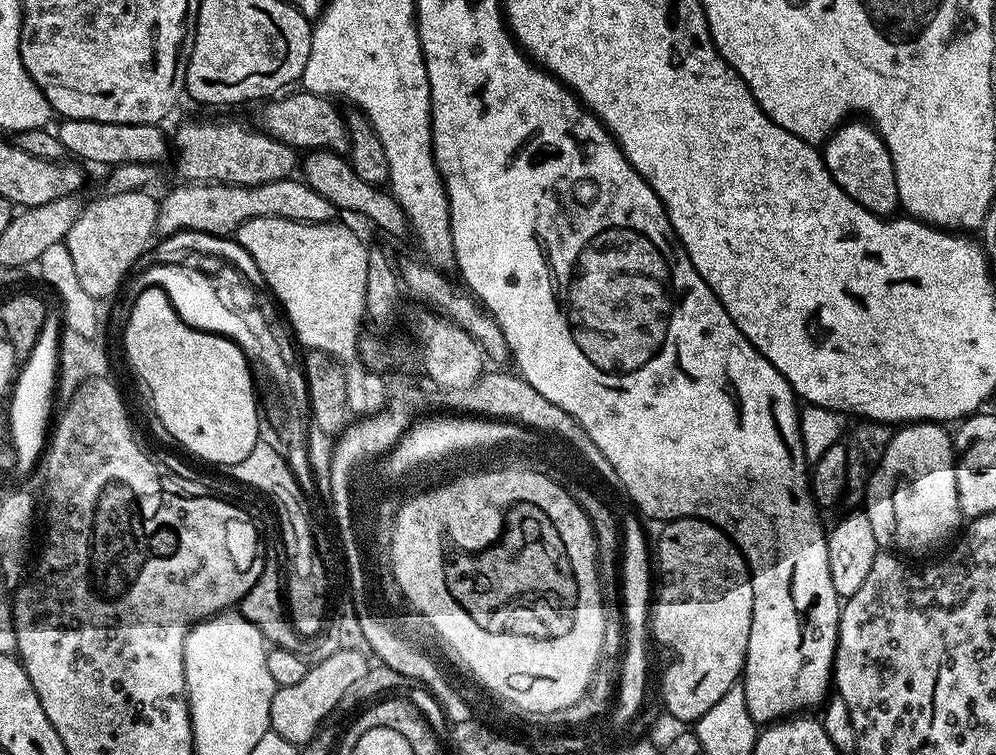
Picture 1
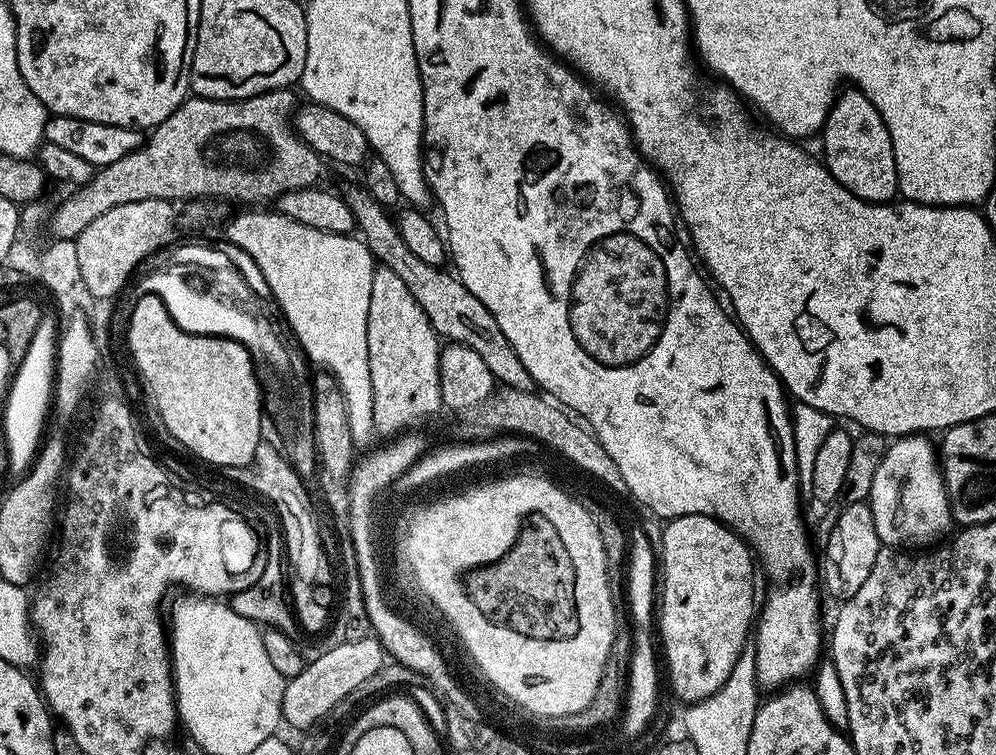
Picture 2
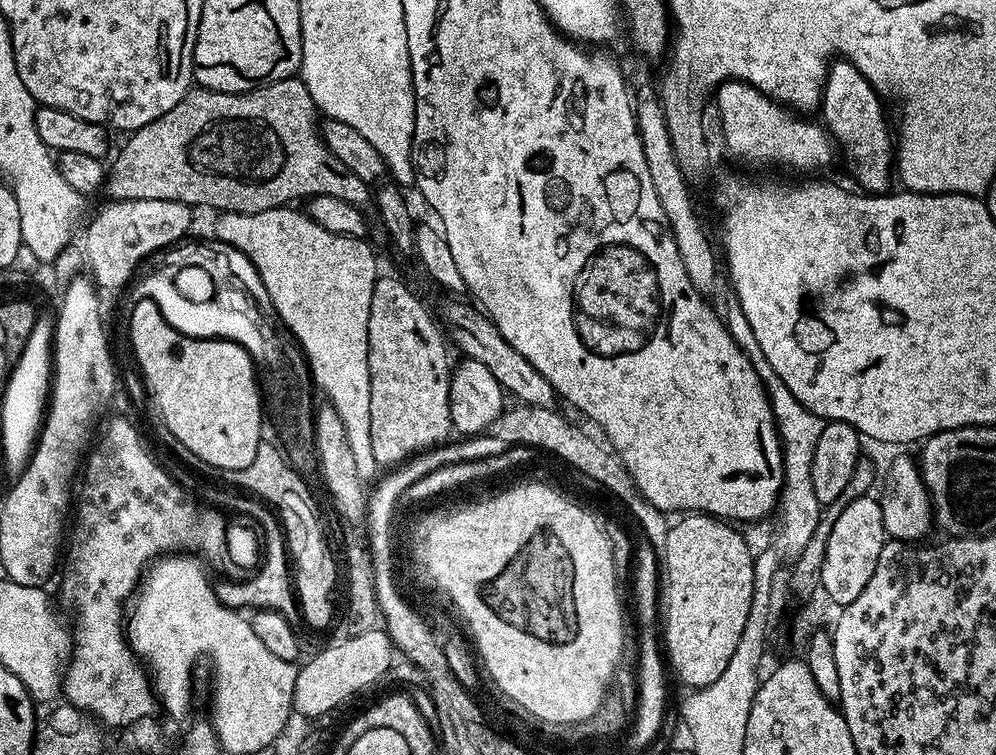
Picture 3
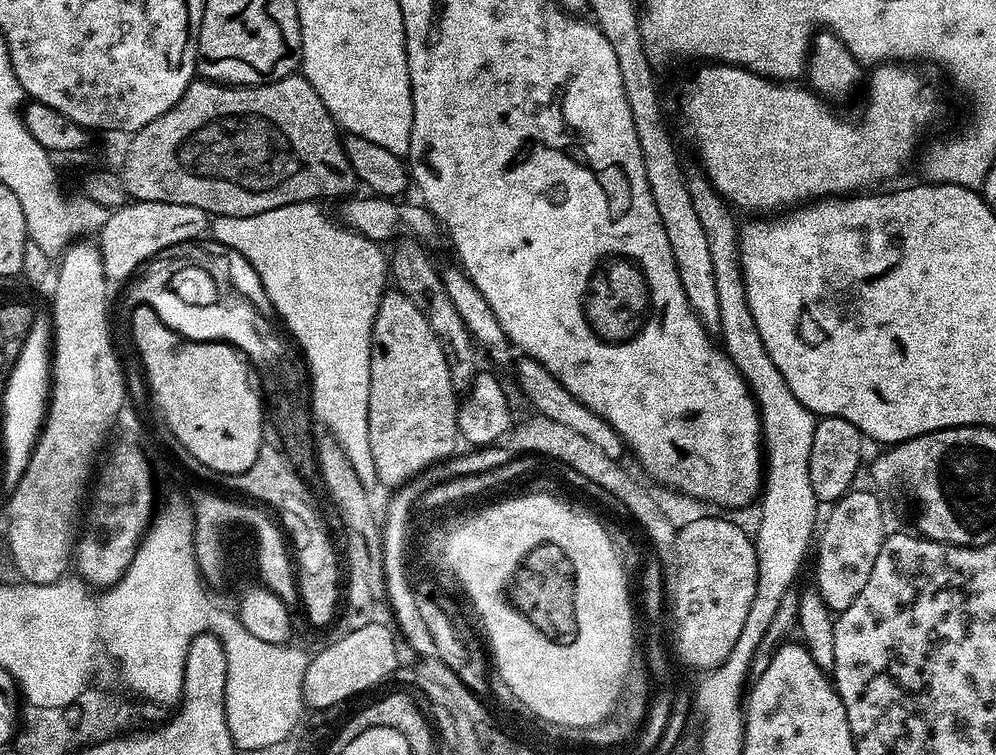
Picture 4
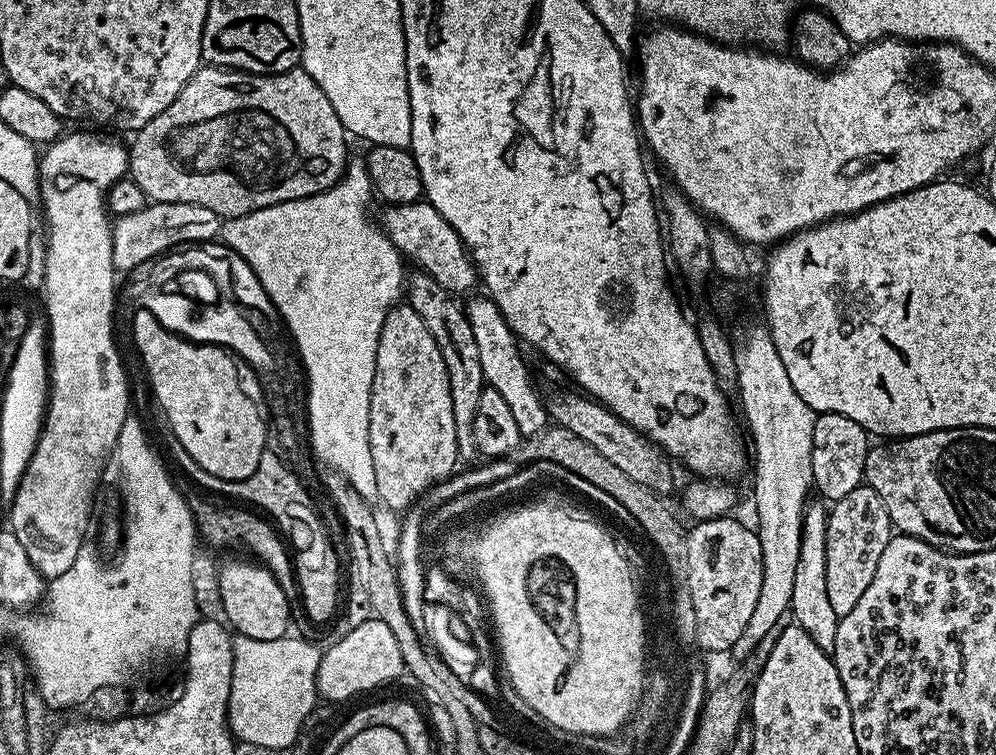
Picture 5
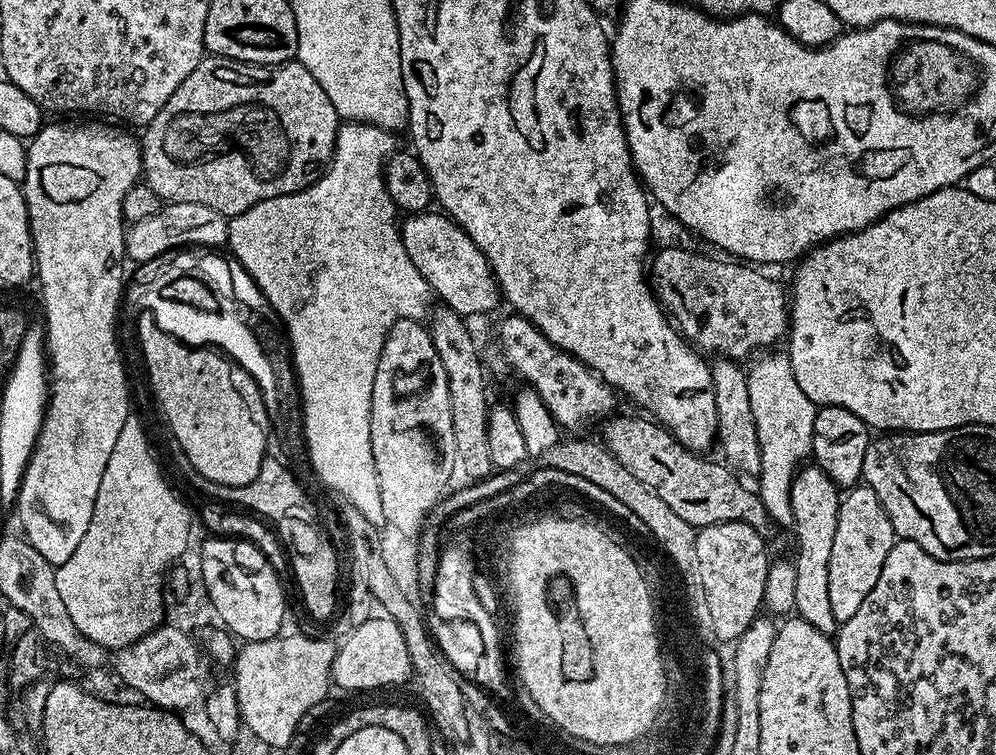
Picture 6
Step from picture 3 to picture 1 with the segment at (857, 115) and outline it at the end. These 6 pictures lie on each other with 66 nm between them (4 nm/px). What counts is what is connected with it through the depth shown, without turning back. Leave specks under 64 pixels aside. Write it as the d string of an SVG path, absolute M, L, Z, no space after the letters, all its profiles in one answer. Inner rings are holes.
M845 121L825 141L822 148L824 164L839 188L846 190L846 194L850 194L864 209L876 216L889 217L899 207L897 176L889 148L871 123L854 121Z

